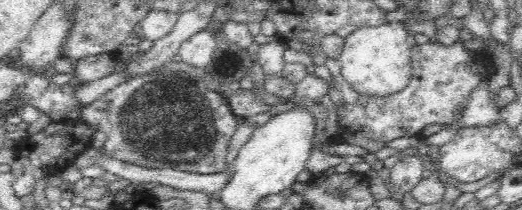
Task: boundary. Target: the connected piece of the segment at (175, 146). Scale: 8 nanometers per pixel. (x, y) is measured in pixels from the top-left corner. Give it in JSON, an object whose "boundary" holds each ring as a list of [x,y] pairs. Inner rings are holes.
{"boundary":[[[165,72],[157,76],[141,75],[129,79],[103,94],[91,104],[84,105],[80,120],[90,122],[105,132],[105,152],[111,158],[151,169],[179,169],[195,174],[215,174],[229,170],[227,152],[229,140],[238,129],[236,115],[227,97],[222,96],[205,81],[185,72]]]}

